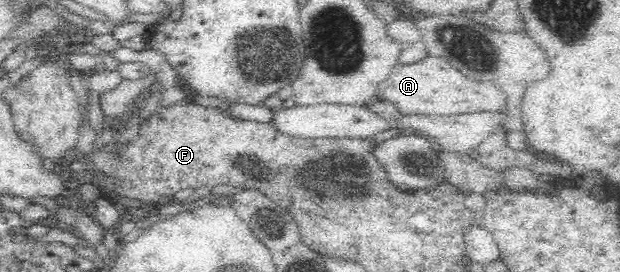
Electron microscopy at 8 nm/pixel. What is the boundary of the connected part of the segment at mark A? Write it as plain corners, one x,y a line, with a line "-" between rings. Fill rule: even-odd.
426,57
422,63
396,65
388,79
379,85
377,98
394,103
404,115
458,115
462,113
502,113
506,111
506,97
490,81
468,79
456,71
448,61
438,57

